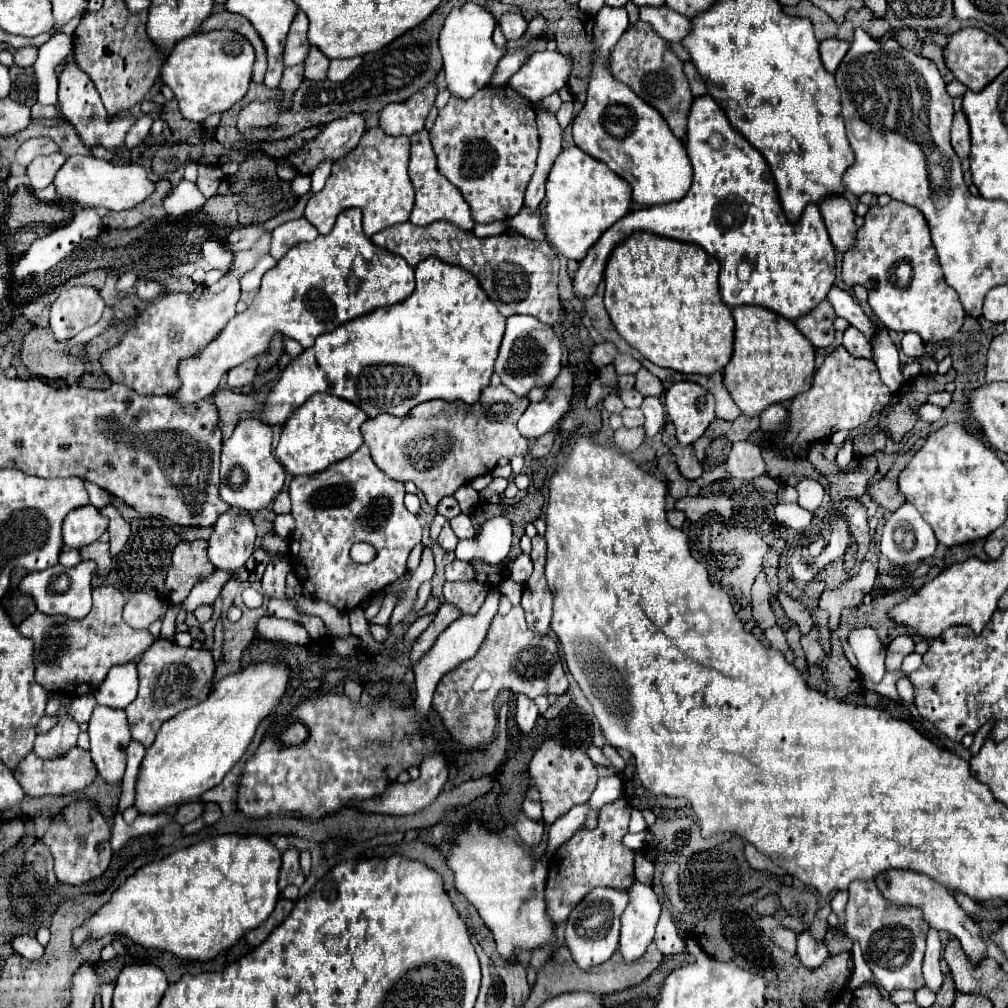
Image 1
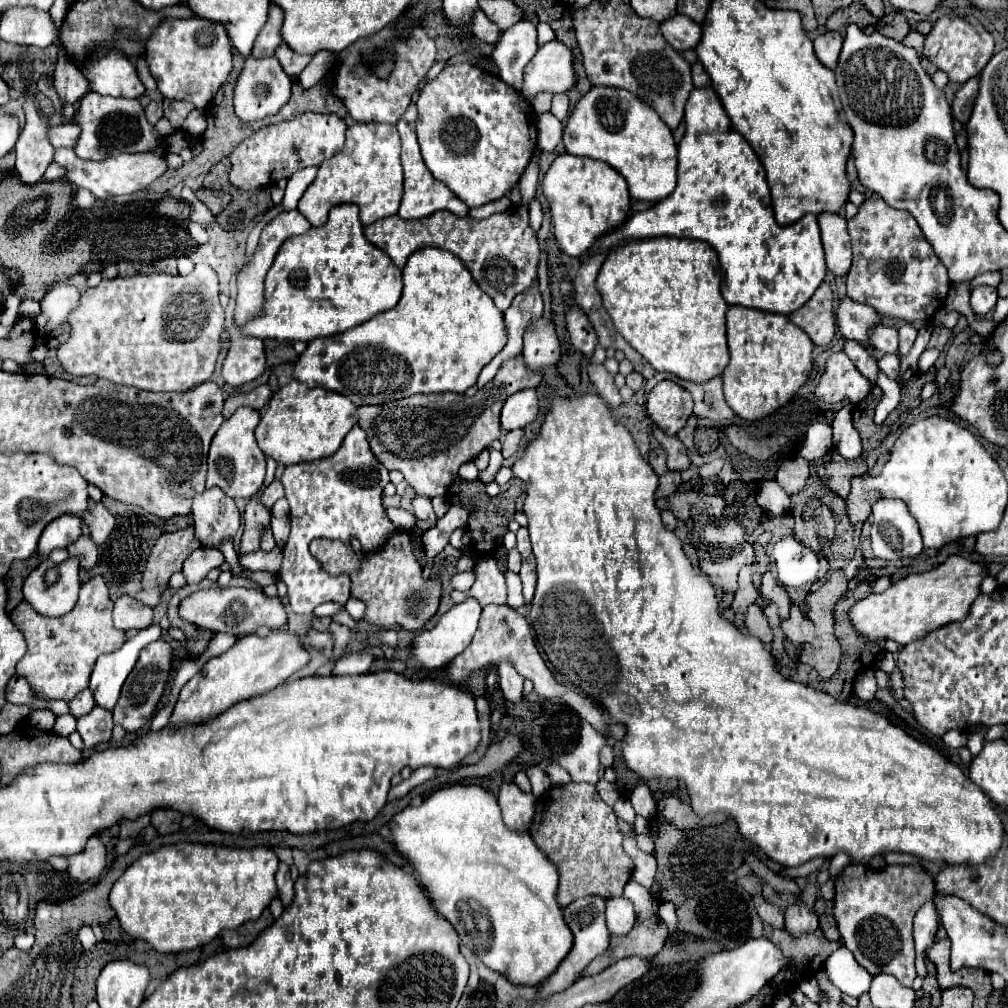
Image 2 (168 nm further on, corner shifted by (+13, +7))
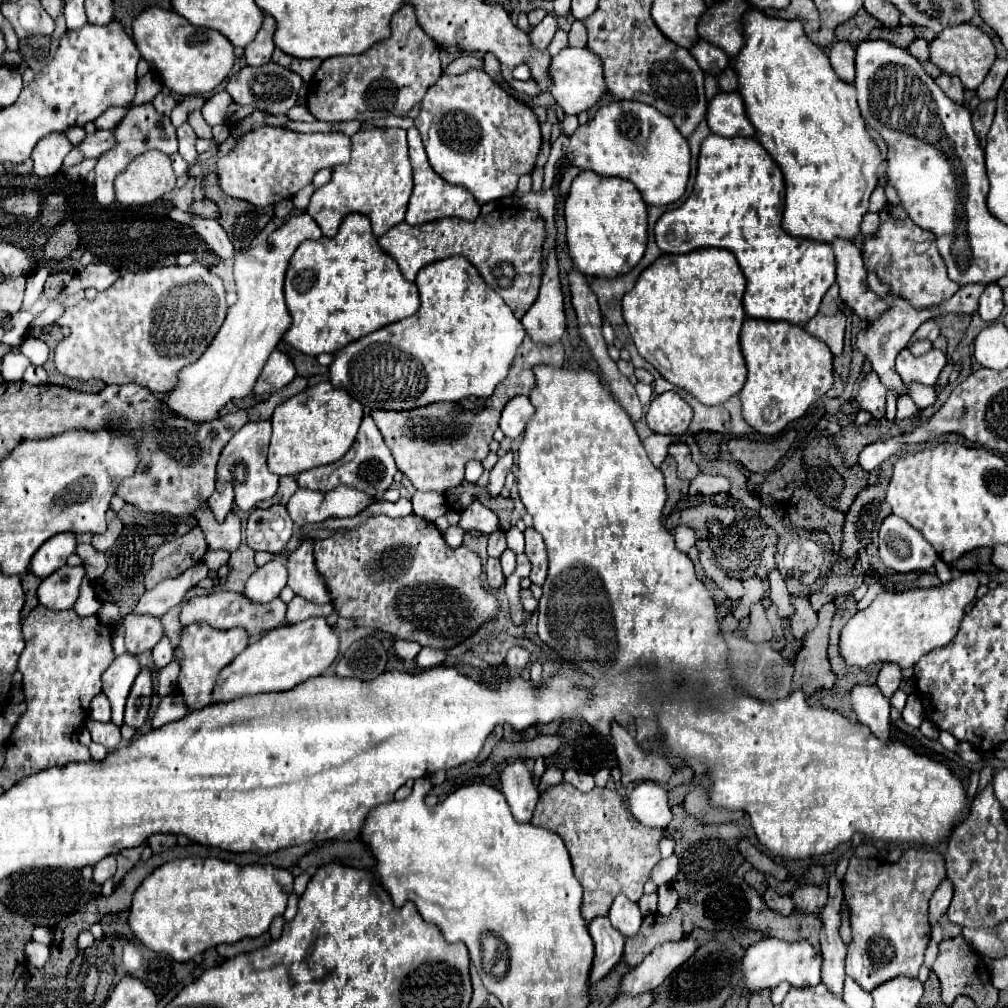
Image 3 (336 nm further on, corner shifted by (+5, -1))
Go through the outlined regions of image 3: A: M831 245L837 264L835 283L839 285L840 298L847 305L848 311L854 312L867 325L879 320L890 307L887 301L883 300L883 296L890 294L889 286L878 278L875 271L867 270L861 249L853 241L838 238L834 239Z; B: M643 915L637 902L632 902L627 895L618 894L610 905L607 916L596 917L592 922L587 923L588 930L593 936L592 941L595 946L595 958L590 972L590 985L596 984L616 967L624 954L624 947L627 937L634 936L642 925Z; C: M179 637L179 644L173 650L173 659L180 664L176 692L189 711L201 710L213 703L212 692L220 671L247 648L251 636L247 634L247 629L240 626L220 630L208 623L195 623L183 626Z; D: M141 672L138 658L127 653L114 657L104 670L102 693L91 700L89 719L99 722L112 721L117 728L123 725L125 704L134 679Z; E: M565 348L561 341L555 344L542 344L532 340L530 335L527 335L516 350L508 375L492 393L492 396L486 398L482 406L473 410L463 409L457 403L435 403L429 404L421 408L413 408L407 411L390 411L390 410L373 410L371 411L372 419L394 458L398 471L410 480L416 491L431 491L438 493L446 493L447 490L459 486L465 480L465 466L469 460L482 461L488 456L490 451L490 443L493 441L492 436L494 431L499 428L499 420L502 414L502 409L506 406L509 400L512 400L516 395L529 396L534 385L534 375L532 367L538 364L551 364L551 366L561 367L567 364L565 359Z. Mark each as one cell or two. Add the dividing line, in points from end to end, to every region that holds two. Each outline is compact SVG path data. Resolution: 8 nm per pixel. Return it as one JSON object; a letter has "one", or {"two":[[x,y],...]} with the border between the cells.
{"A":{"two":[[868,270],[866,272],[866,283],[876,294],[882,296]]},"B":{"two":[[607,916],[609,922],[626,937]]},"C":"one","D":{"two":[[102,693],[110,704],[111,720]]},"E":"one"}

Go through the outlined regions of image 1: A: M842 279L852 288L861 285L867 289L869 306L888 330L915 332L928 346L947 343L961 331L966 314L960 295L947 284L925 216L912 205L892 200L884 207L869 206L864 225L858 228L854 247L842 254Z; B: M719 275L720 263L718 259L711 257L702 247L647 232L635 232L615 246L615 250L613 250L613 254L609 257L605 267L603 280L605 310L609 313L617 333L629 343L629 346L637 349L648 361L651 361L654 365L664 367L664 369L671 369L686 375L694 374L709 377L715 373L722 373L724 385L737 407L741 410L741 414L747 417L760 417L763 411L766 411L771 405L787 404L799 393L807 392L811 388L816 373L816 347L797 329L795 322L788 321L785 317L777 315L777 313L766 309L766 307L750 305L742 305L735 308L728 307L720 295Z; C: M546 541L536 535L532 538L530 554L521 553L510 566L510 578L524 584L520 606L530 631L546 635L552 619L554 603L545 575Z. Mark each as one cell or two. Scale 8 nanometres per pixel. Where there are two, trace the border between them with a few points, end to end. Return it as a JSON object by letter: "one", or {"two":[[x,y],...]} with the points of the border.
{"A":"one","B":{"two":[[732,308],[731,314],[734,322],[733,349],[722,373]]},"C":{"two":[[530,554],[533,569],[524,584]]}}

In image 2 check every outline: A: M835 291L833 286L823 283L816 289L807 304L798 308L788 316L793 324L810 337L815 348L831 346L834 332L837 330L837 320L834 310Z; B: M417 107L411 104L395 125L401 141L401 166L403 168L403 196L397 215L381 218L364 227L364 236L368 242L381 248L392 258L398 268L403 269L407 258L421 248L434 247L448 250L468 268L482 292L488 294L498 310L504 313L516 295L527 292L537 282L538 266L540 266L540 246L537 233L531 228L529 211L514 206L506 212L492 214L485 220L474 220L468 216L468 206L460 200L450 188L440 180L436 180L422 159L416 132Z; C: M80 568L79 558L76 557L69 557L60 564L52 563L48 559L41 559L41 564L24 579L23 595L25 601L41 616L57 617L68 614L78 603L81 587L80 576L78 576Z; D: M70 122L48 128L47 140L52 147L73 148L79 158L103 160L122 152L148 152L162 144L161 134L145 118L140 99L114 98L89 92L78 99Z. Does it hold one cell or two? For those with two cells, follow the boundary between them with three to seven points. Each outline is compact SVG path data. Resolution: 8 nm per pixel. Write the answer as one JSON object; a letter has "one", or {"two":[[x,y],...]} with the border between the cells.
{"A":"one","B":{"two":[[397,215],[411,220],[426,217],[439,209],[447,209],[460,217],[467,215]]},"C":"one","D":{"two":[[69,123],[73,123],[78,128],[78,134],[73,147]]}}

